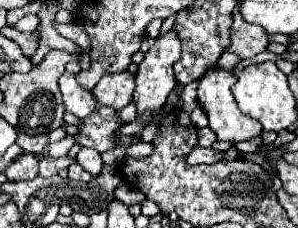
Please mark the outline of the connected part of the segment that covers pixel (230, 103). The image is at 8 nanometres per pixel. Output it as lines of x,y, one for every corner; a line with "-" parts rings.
207,71
199,83
199,89
197,89
197,99
199,99
199,105
203,107
203,111
207,113
207,119
209,119
209,127
211,131
217,135
217,141
229,141
229,143
239,143
239,141
249,141
249,139
255,139
261,135
261,125
243,115
237,107
237,101
231,93
231,87
235,83
235,77
229,73
229,71

